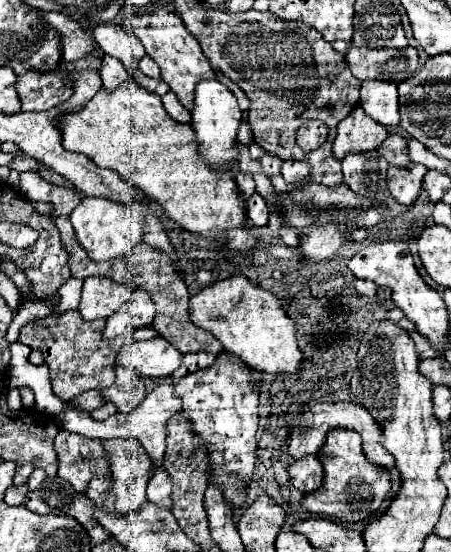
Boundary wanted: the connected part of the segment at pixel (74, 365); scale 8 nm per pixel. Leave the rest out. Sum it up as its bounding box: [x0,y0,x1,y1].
[19,305,129,401]

